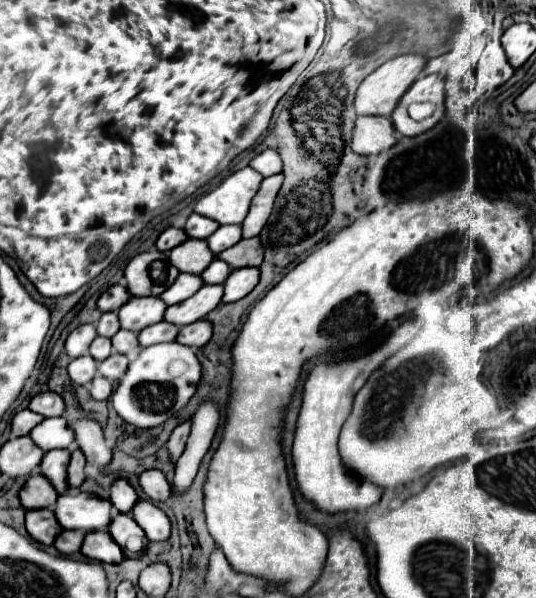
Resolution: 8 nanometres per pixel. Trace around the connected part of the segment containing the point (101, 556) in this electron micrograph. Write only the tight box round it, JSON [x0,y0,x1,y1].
[82,532,124,564]

